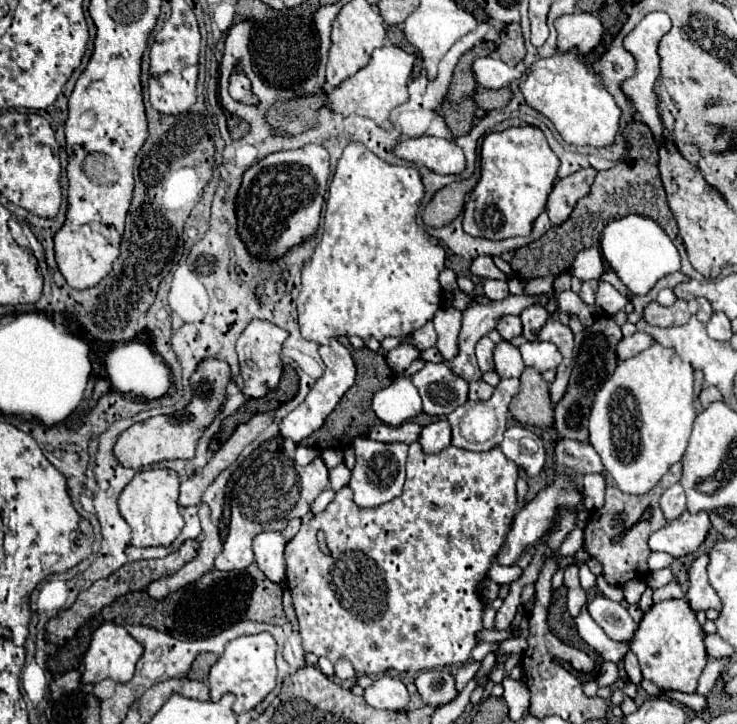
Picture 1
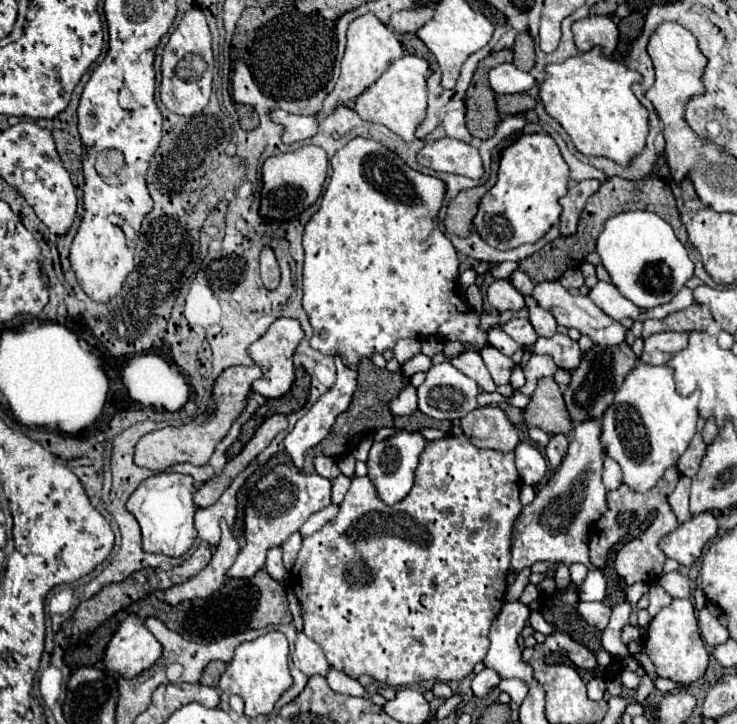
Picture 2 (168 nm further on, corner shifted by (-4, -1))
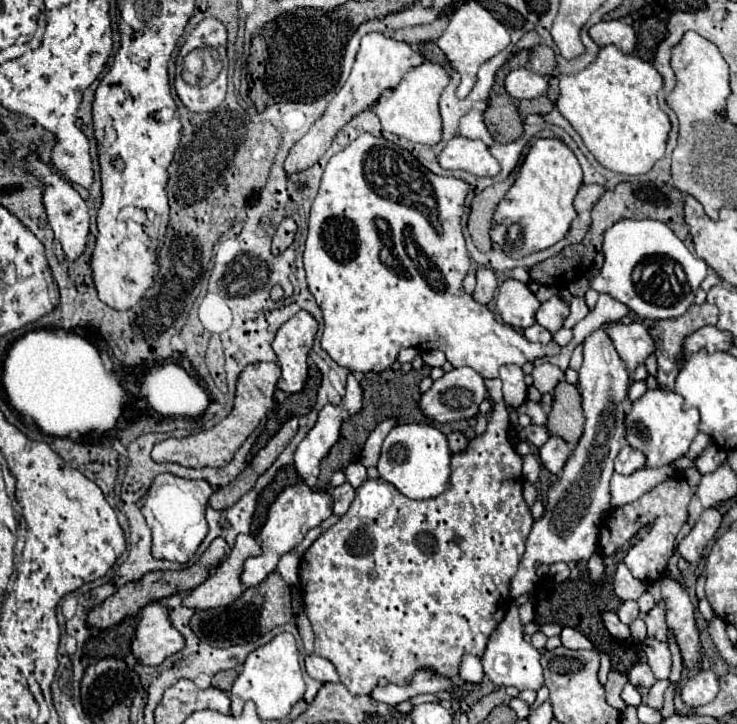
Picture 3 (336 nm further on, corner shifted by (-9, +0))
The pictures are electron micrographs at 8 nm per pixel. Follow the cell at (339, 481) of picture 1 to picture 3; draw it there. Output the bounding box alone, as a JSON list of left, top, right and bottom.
[330,482,354,516]

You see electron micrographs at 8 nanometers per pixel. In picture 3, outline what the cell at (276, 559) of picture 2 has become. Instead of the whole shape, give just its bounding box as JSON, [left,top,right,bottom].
[278,552,300,586]

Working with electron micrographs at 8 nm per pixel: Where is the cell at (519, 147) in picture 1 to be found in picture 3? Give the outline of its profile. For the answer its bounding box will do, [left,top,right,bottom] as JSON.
[490,138,582,258]

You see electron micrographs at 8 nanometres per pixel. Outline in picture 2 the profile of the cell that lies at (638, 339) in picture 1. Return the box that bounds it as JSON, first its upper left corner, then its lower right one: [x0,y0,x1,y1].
[641,333,689,365]

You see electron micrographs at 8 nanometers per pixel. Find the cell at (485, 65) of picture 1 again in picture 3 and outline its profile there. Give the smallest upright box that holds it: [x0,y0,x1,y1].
[504,68,548,100]

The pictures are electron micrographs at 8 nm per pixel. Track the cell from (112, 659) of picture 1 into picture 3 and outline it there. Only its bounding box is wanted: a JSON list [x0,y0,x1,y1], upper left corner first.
[130,602,184,666]

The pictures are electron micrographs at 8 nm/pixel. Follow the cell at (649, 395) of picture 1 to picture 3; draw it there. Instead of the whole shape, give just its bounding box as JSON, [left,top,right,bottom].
[624,386,700,468]

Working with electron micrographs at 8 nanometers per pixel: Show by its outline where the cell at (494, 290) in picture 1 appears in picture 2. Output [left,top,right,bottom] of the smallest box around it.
[487,279,525,311]

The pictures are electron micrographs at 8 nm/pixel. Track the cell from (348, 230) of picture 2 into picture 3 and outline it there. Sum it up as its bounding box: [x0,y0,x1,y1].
[304,134,560,378]

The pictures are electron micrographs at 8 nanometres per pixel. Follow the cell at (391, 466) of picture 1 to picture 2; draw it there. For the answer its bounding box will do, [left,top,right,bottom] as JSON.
[367,431,427,505]

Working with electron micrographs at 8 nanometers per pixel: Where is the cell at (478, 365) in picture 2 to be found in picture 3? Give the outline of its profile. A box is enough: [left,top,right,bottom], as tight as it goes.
[300,378,532,694]

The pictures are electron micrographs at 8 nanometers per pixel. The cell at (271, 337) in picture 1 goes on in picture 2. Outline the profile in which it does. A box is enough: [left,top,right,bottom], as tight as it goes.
[249,317,305,397]

